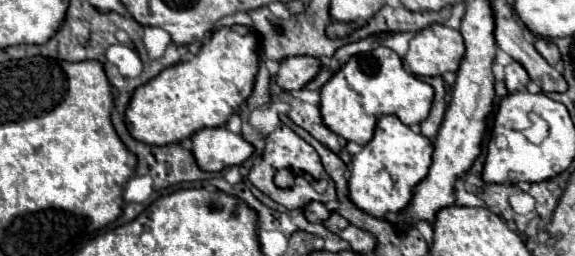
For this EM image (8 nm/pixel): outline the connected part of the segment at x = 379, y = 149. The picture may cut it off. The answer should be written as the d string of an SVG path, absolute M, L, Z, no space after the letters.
M382 116L376 124L374 138L352 158L352 174L348 180L350 200L374 218L398 214L412 198L414 186L426 178L432 164L432 142L410 130L396 116Z

